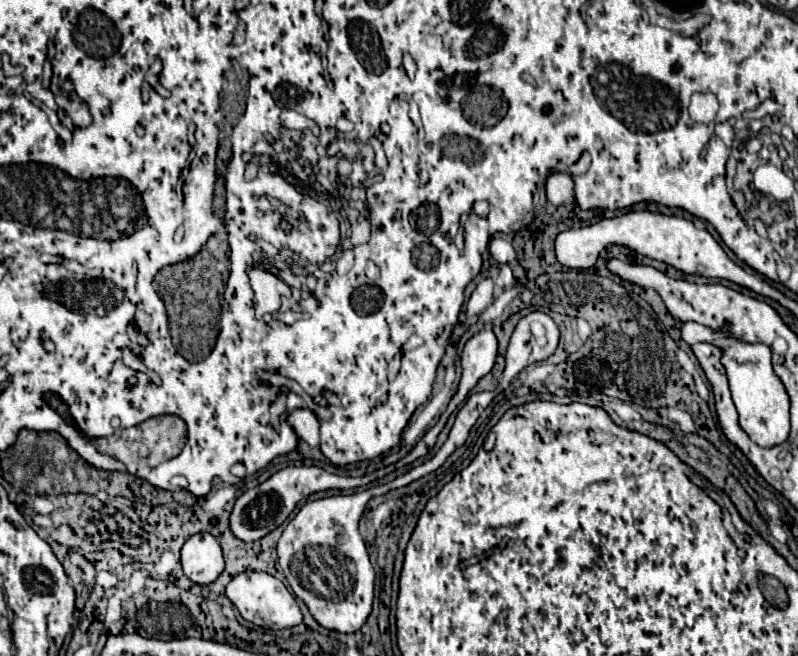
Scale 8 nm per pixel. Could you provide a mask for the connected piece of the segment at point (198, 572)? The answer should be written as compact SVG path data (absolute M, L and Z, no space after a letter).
M208 532L194 534L184 542L180 562L186 578L200 586L212 584L224 570L222 548L218 540Z

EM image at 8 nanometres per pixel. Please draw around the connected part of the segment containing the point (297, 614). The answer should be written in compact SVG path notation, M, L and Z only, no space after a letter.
M242 572L232 578L232 582L226 586L226 596L230 602L238 608L240 616L260 628L270 630L284 630L302 624L302 612L294 600L294 596L288 592L288 588L274 576L266 572Z

